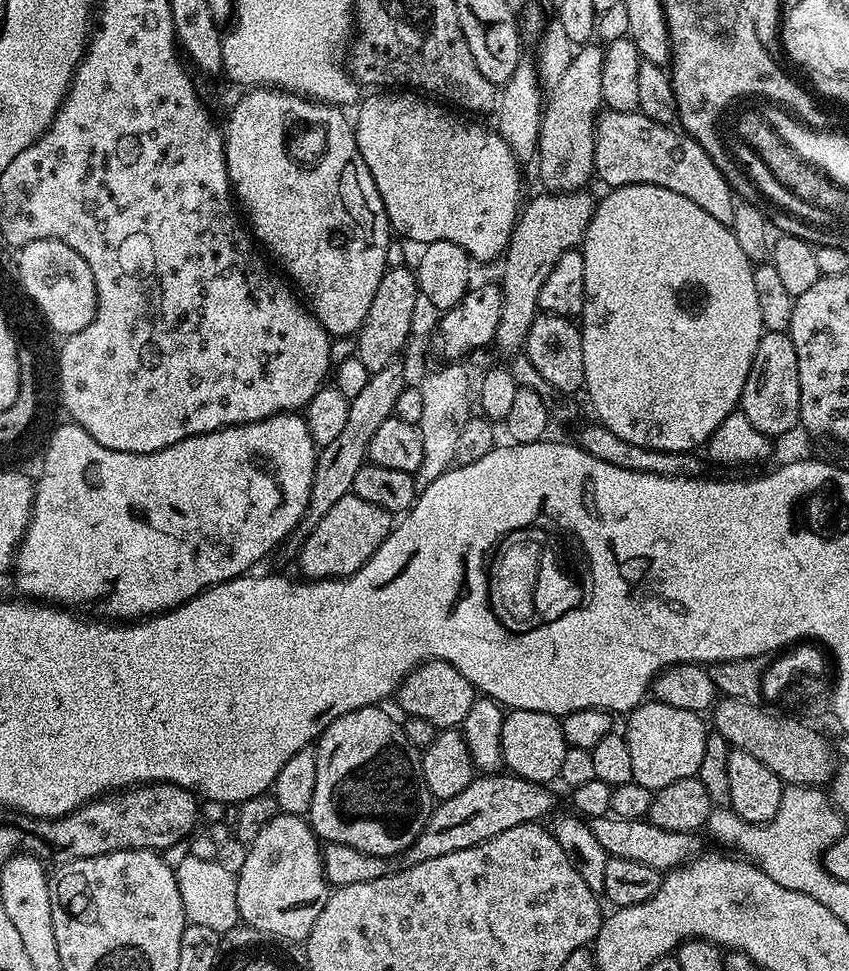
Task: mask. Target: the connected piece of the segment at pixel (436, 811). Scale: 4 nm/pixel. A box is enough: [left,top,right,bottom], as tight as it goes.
[322,774,557,889]

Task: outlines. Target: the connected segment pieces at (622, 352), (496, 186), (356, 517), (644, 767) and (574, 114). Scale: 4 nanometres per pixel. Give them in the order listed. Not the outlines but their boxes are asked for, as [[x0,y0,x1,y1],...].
[[578,184,766,453],[354,90,522,261],[299,493,394,580],[622,699,709,790],[536,42,604,192]]

